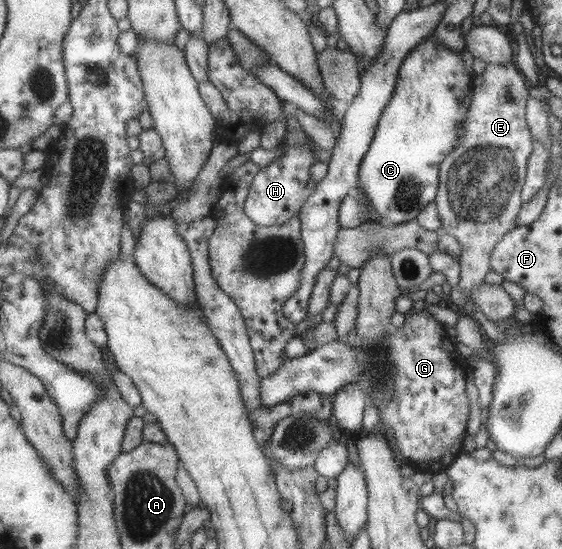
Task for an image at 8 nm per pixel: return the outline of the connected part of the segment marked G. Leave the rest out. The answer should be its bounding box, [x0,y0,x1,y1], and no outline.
[260,308,468,472]

